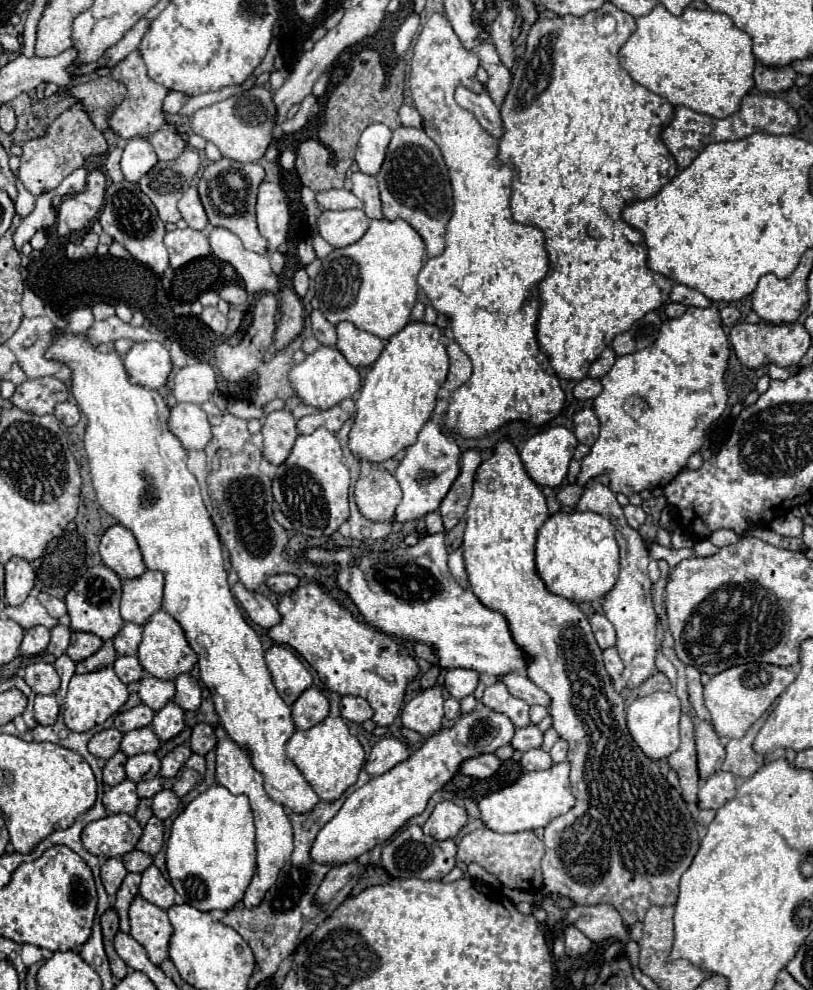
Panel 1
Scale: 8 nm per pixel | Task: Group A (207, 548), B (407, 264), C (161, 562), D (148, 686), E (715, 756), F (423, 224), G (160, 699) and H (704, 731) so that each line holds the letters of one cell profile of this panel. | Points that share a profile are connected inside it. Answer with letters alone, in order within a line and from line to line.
A C
B
D G
E H
F

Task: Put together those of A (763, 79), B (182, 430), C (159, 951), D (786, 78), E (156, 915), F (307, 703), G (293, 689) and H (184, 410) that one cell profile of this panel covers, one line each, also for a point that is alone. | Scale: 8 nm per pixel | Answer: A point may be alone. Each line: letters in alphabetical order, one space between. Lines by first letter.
A D
B H
C E
F
G

